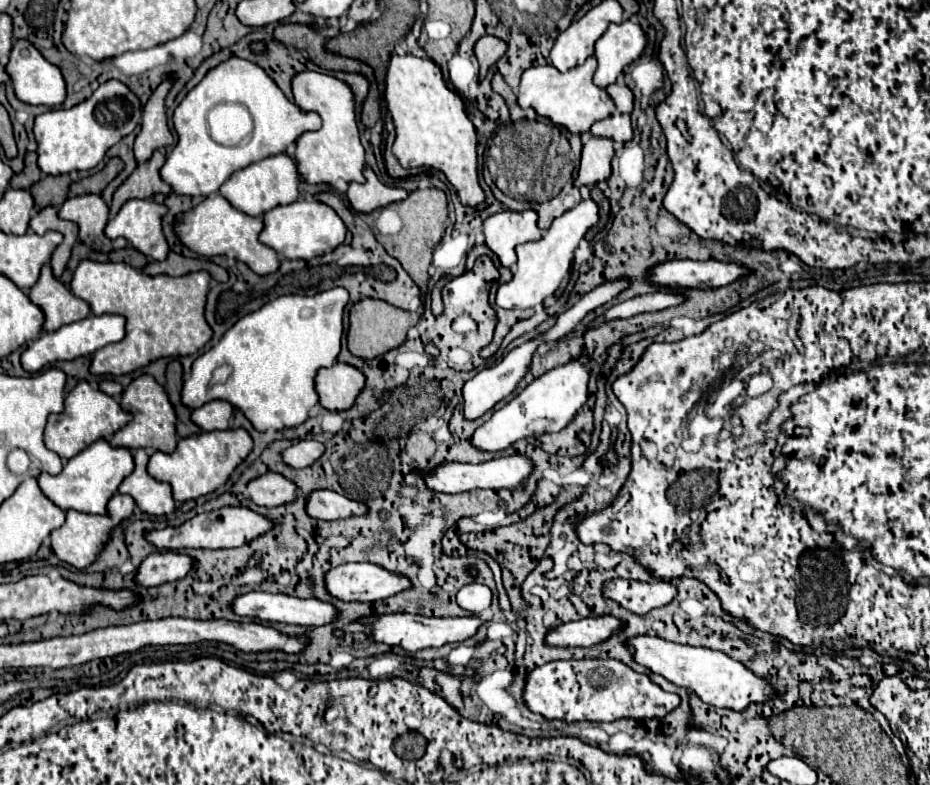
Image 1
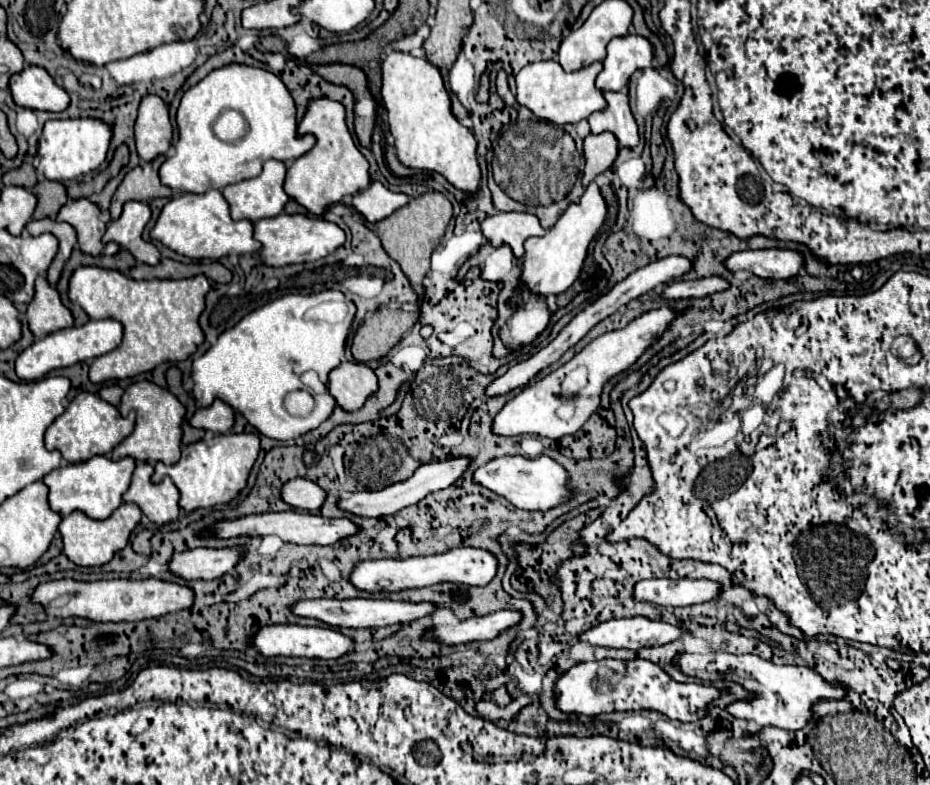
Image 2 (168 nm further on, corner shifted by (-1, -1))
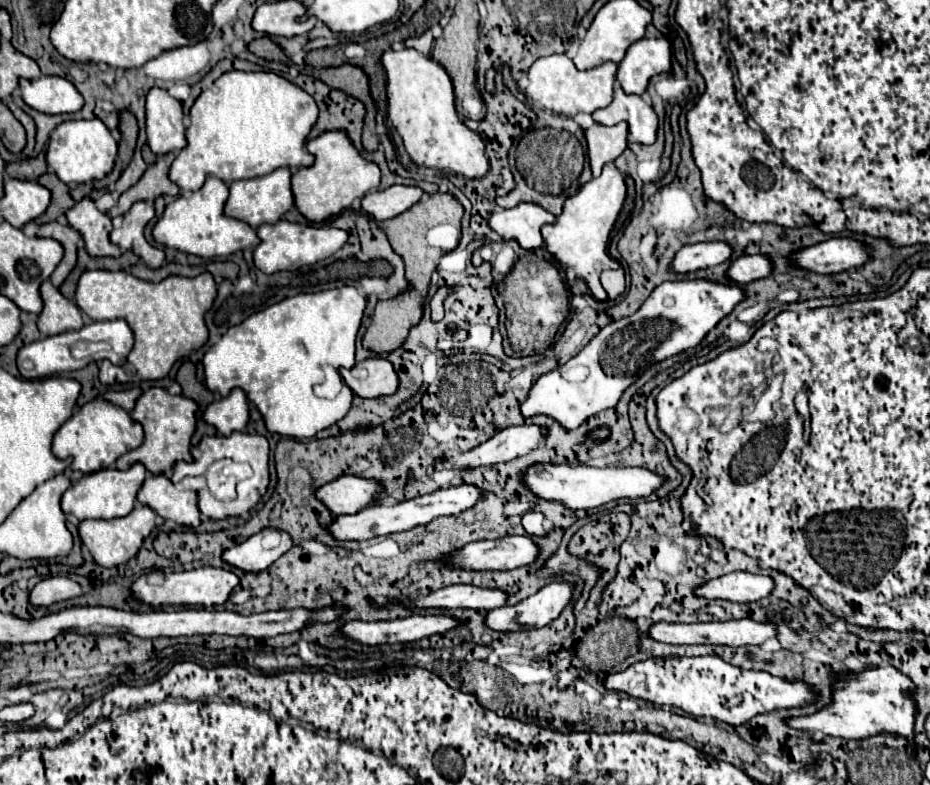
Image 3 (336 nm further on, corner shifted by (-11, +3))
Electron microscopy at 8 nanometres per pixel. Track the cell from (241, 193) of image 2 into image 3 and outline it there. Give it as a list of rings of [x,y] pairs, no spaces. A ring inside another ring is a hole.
[[[277,168],[275,172],[251,180],[237,180],[229,186],[229,198],[225,202],[225,216],[247,222],[253,230],[261,224],[273,224],[283,218],[283,214],[293,206],[291,194],[291,172],[289,168]]]

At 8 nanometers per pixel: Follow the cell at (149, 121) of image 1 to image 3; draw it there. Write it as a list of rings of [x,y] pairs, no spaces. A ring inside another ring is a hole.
[[[153,88],[147,94],[147,144],[155,156],[179,152],[187,146],[183,126],[183,106],[167,94],[167,90]]]

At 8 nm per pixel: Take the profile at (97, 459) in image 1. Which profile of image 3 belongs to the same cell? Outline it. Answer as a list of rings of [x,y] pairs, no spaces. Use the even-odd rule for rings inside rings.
[[[133,464],[129,470],[117,470],[117,468],[105,468],[101,472],[85,474],[81,480],[75,480],[71,488],[63,494],[61,508],[65,514],[73,514],[77,520],[87,518],[121,518],[127,516],[137,500],[137,492],[143,486],[145,480],[145,466]]]

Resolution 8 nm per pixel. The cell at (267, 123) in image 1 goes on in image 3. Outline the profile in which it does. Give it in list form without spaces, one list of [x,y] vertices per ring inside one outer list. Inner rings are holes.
[[[225,72],[215,84],[201,92],[195,100],[189,118],[191,124],[187,128],[187,146],[179,152],[173,160],[169,178],[183,190],[199,190],[207,178],[213,174],[221,178],[225,184],[243,178],[257,178],[271,174],[277,168],[305,168],[313,164],[313,156],[305,148],[305,140],[315,126],[319,116],[319,108],[315,100],[301,90],[299,86],[291,84],[289,80],[273,74],[273,72]]]

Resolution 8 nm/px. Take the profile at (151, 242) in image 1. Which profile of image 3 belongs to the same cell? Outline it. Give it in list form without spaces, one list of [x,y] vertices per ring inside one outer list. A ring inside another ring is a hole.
[[[135,202],[123,216],[123,226],[111,232],[111,242],[121,250],[133,250],[149,268],[159,268],[165,262],[165,254],[163,250],[153,248],[143,236],[143,230],[153,216],[155,208],[151,202]]]

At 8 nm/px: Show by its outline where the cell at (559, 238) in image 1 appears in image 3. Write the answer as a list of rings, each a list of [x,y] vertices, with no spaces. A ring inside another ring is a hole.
[[[605,164],[603,166],[603,172],[599,178],[593,178],[589,182],[585,182],[573,196],[569,196],[565,202],[563,202],[563,212],[557,216],[555,224],[545,224],[543,226],[543,238],[547,242],[547,250],[555,256],[555,260],[563,266],[563,268],[573,268],[575,274],[579,278],[583,278],[591,290],[591,294],[597,298],[597,300],[607,300],[607,292],[605,288],[601,286],[601,272],[603,270],[617,270],[619,268],[619,262],[613,260],[609,254],[607,254],[607,242],[609,242],[609,234],[613,230],[613,224],[621,212],[621,206],[625,202],[625,196],[627,196],[627,184],[625,184],[625,178],[623,174],[615,168],[615,164]]]

